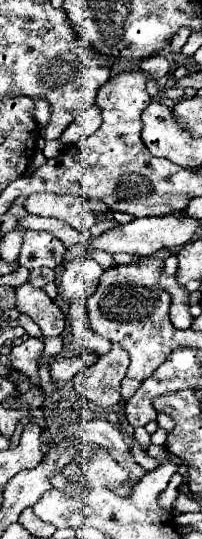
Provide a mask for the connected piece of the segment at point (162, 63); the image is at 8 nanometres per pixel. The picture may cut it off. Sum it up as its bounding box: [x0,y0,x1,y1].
[138,55,170,79]

